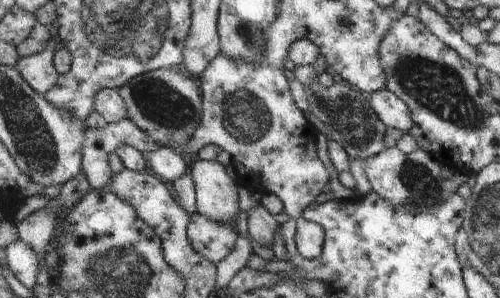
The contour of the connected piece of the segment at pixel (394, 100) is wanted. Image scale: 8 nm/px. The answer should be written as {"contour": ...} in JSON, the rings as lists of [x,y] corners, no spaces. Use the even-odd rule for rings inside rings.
{"contour":[[[380,89],[368,96],[368,102],[375,115],[385,127],[409,132],[411,117],[408,107],[388,89]]]}

